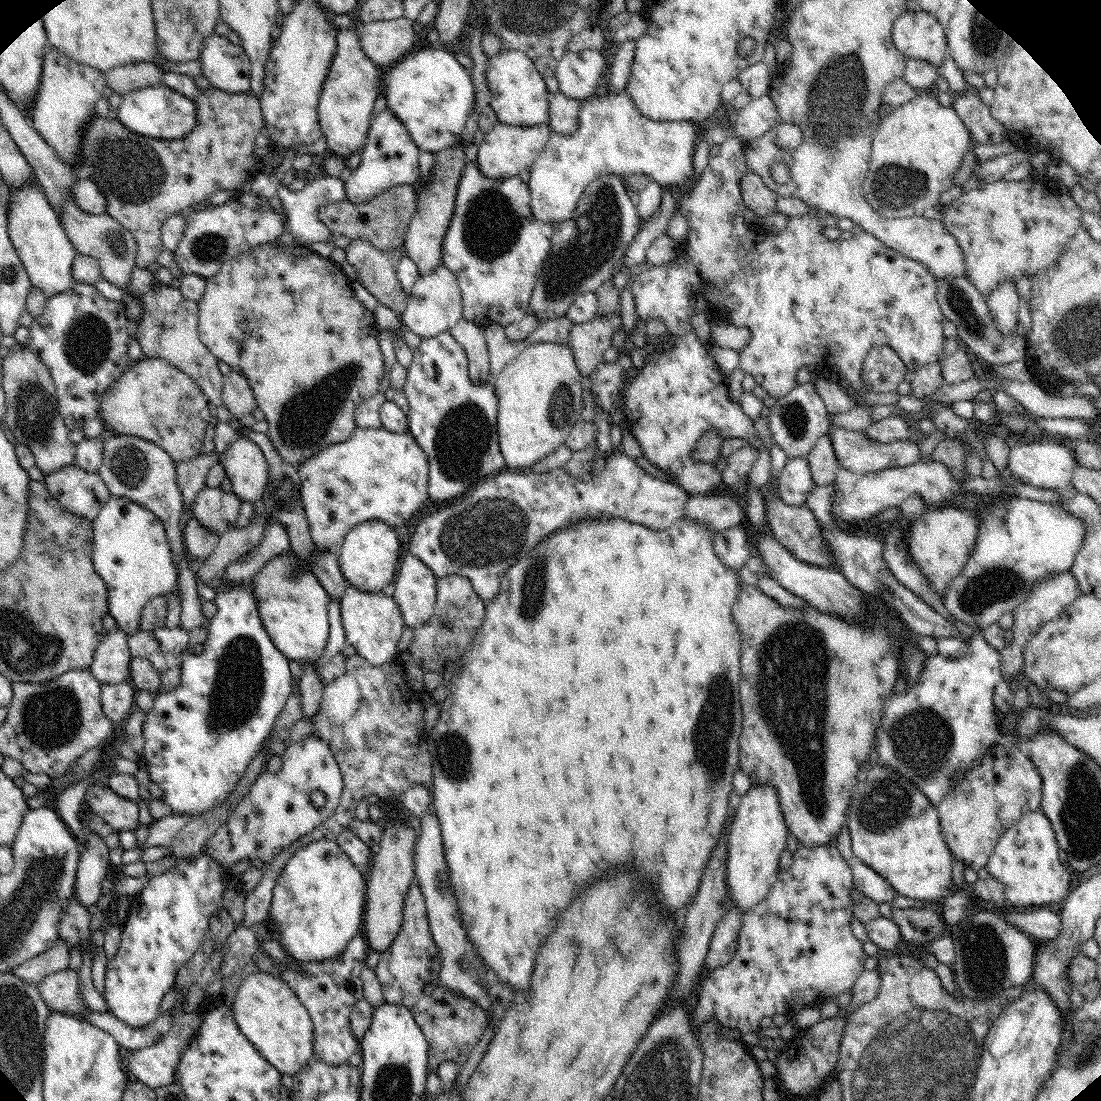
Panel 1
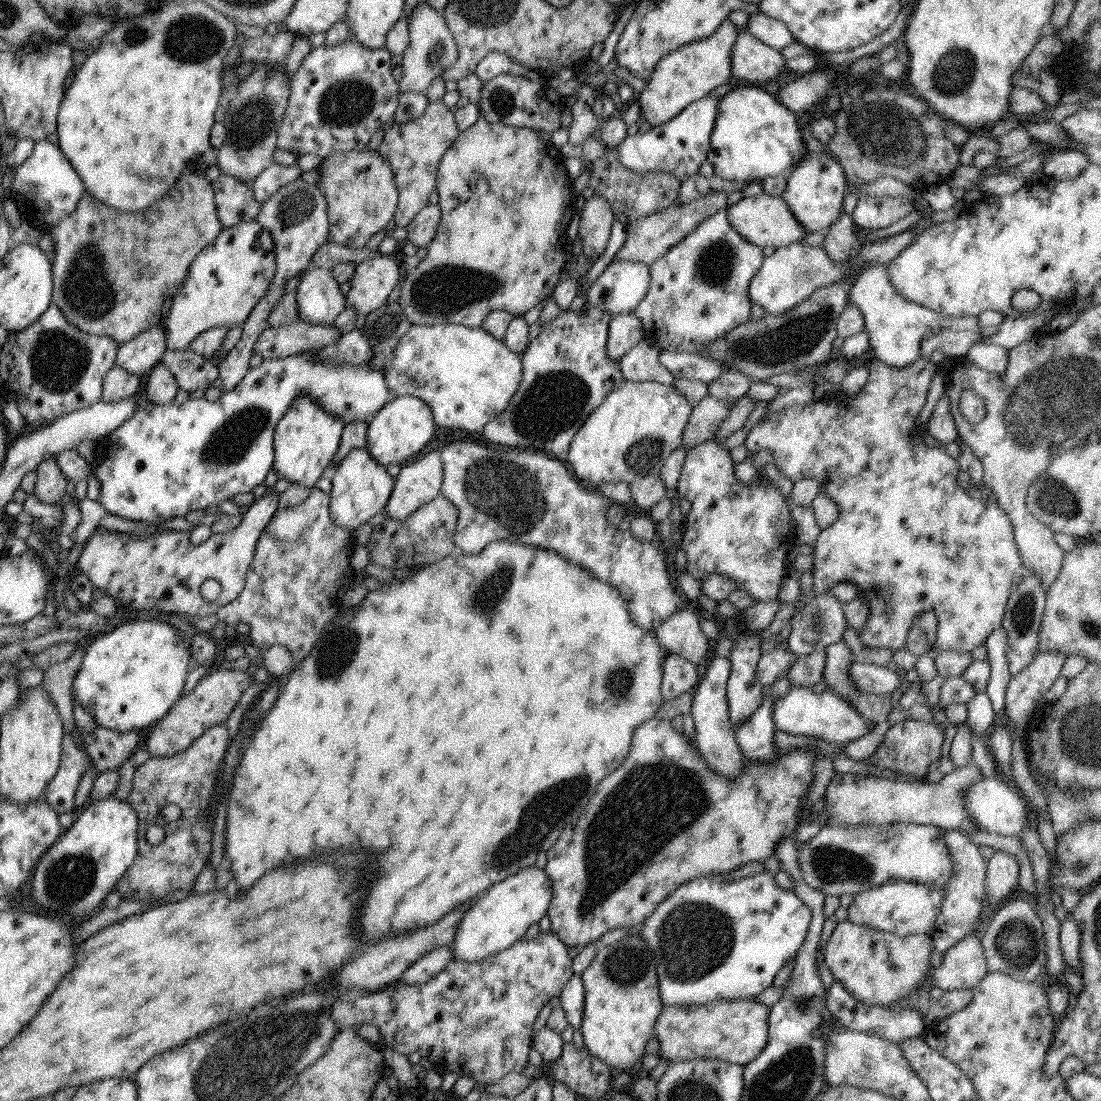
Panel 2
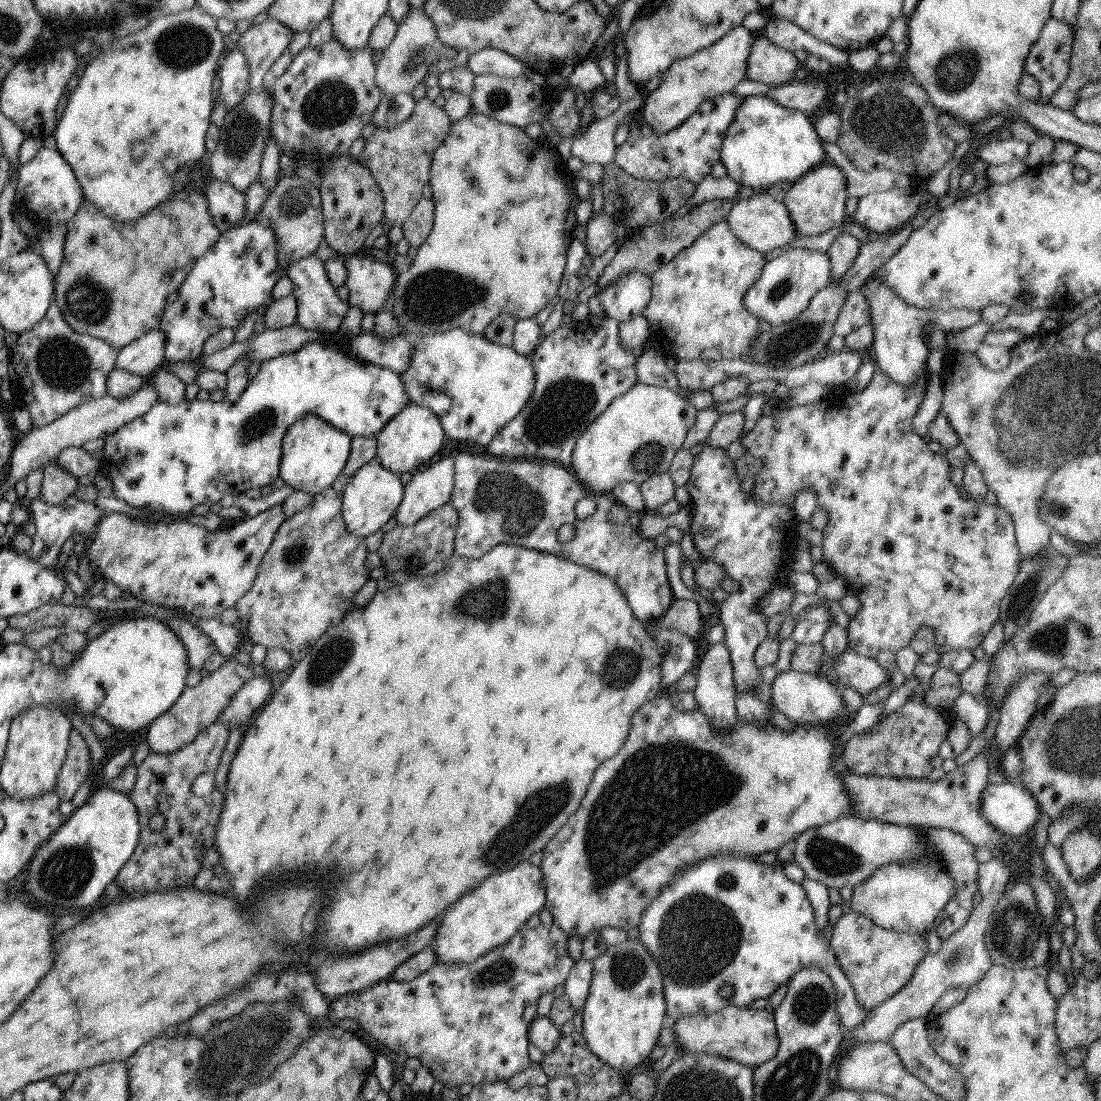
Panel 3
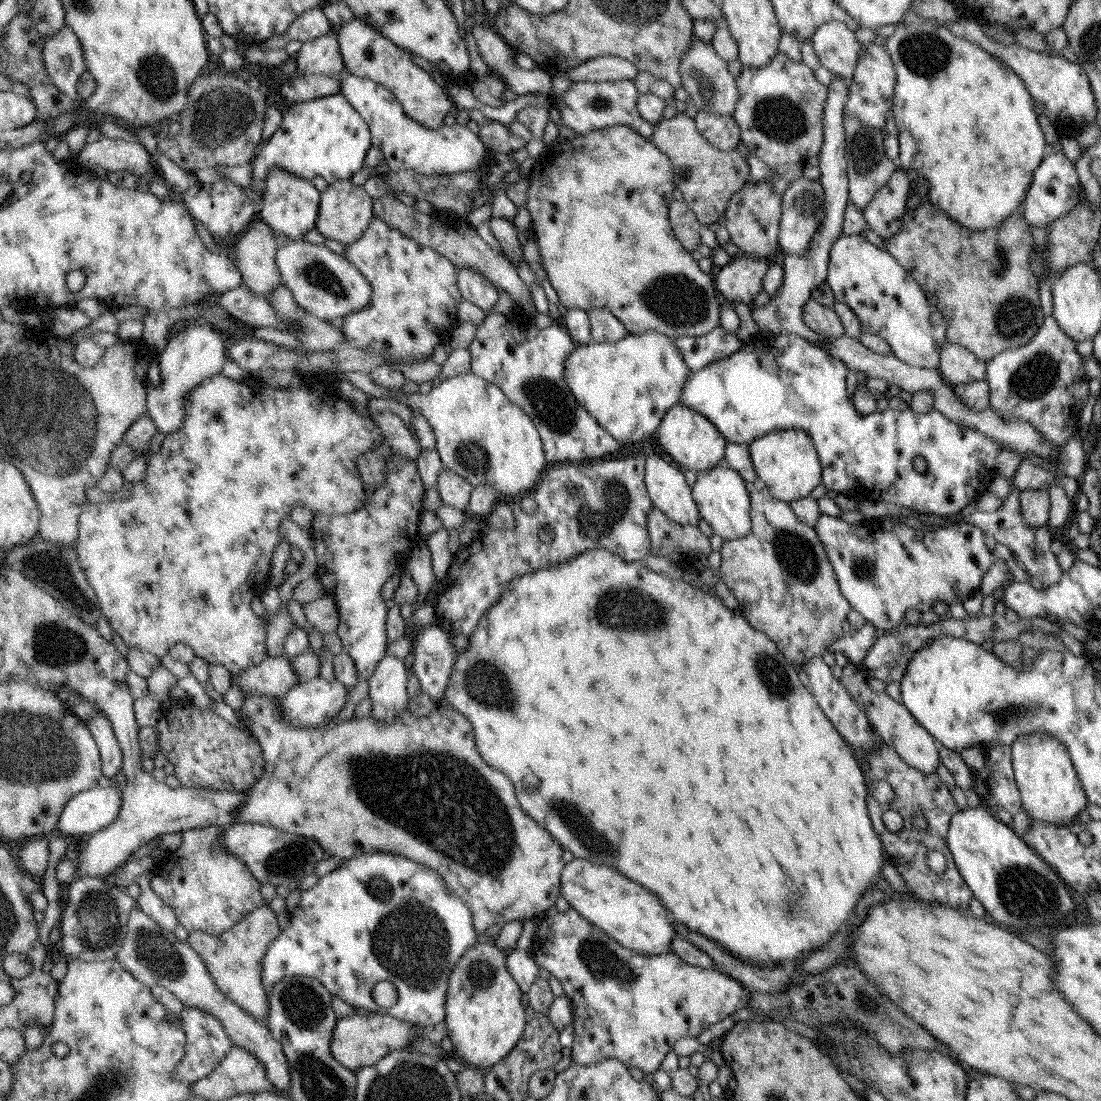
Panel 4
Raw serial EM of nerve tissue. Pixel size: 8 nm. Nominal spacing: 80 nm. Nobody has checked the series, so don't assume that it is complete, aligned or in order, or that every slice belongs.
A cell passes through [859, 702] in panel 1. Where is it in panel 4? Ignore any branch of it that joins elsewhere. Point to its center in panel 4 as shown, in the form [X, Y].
[414, 789]

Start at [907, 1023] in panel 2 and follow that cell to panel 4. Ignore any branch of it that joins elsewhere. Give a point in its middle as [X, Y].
[381, 917]

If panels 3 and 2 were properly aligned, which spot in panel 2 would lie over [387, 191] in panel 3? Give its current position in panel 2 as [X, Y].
[397, 194]

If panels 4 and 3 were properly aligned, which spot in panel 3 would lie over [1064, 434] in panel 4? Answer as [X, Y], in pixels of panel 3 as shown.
[33, 423]

